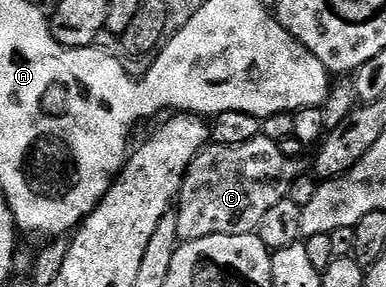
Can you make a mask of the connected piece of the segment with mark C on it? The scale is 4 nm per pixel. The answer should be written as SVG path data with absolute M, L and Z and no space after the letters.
M263 136L239 145L207 144L206 148L194 158L188 167L185 179L182 180L182 192L179 193L176 202L179 238L182 241L195 241L221 233L255 232L260 219L264 219L270 208L276 207L276 203L287 200L289 193L286 192L294 181L294 164L279 142L270 141Z

